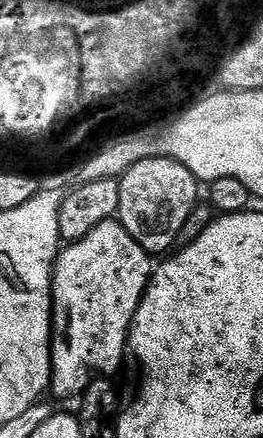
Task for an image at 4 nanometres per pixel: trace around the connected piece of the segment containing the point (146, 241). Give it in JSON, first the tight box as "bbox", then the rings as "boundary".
{"bbox":[119,157,202,255],"boundary":[[[151,157],[142,159],[142,163],[134,163],[134,167],[119,178],[119,182],[120,224],[130,231],[130,235],[149,255],[167,254],[178,238],[178,231],[185,226],[186,219],[196,208],[196,196],[199,193],[201,196],[202,189],[196,176],[171,157]]]}

